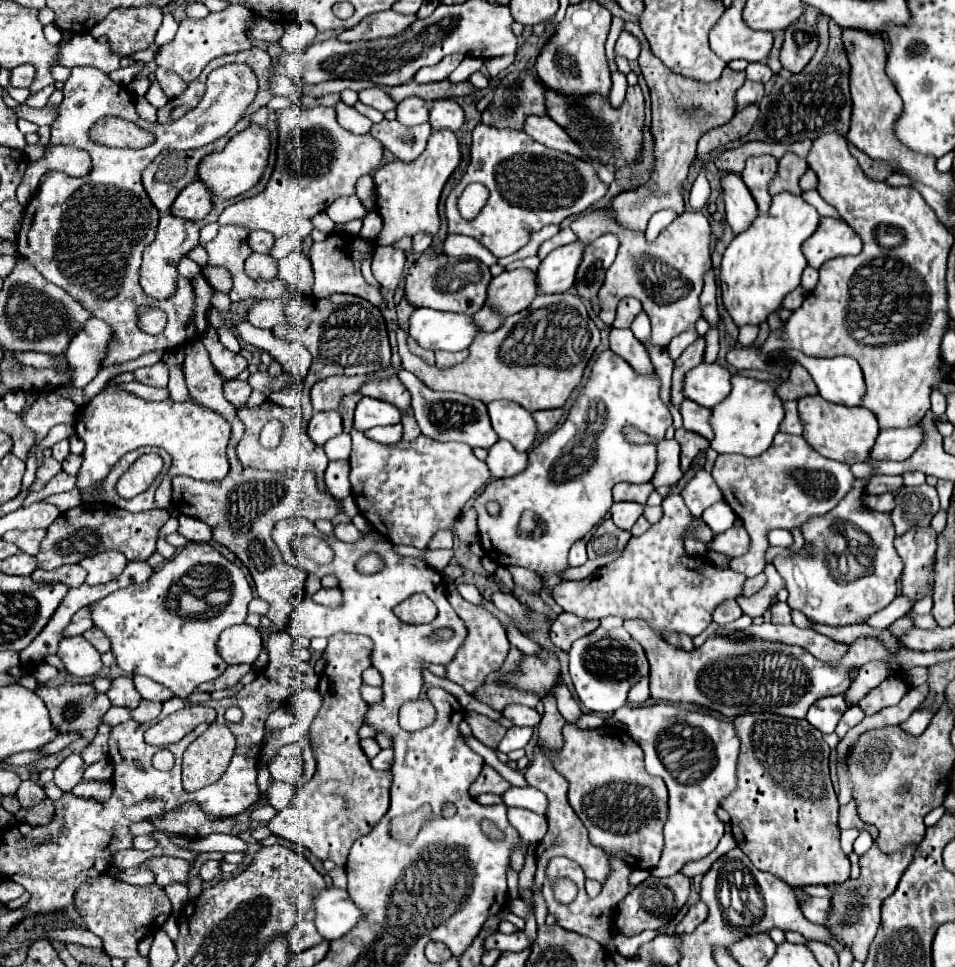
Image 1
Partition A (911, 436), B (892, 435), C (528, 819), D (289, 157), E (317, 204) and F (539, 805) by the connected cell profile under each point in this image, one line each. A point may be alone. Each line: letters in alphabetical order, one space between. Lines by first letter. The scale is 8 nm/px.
A B
C
D E
F

